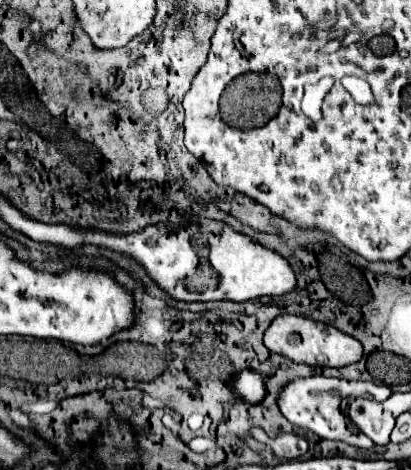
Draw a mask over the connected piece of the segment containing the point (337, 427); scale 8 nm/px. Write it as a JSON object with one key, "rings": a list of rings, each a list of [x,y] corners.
{"rings":[[[310,376],[310,378],[296,378],[294,382],[288,382],[284,390],[280,390],[278,396],[278,408],[290,420],[294,426],[316,432],[316,436],[326,440],[340,440],[358,448],[372,448],[372,440],[358,432],[354,422],[342,412],[342,398],[354,400],[354,398],[370,398],[376,402],[382,402],[390,396],[390,388],[386,384],[374,384],[374,382],[362,382],[362,380],[340,380],[340,378],[326,378],[326,376]]]}

